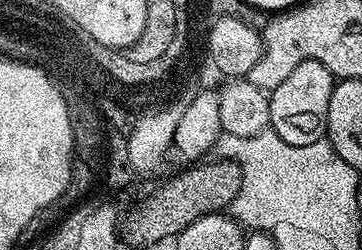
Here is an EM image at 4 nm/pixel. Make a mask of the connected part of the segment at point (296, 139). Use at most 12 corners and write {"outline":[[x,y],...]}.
{"outline":[[303,60],[268,96],[271,131],[312,144],[334,77]]}

